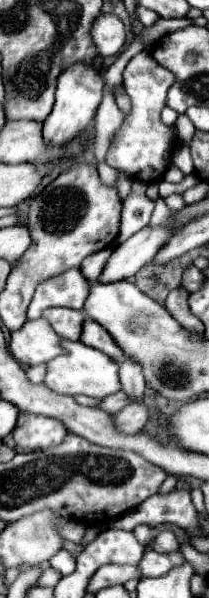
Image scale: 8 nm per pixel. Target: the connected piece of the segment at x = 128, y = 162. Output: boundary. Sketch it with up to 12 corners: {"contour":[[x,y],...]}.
{"contour":[[141,51],[125,67],[131,111],[105,163],[153,183],[169,165],[161,123],[175,75]]}

